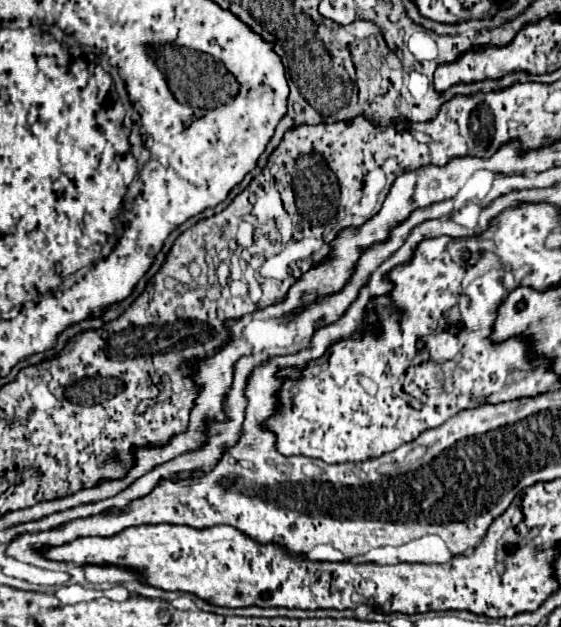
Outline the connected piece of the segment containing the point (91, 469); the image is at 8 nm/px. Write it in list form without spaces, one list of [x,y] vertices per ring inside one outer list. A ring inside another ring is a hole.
[[[178,238],[168,262],[152,280],[154,292],[144,292],[118,320],[108,322],[100,330],[80,334],[70,342],[70,352],[62,352],[62,356],[50,362],[20,372],[20,400],[30,396],[30,390],[44,380],[46,372],[50,372],[50,392],[64,398],[62,408],[32,412],[28,424],[24,424],[24,436],[28,436],[24,444],[32,452],[32,464],[40,456],[44,464],[56,464],[56,468],[68,472],[68,480],[52,484],[56,498],[76,494],[100,482],[122,480],[134,468],[134,450],[138,446],[162,448],[176,434],[186,432],[190,410],[200,392],[190,376],[196,372],[200,360],[218,354],[228,344],[230,332],[224,326],[226,320],[242,318],[256,308],[282,300],[288,288],[302,276],[300,272],[312,268],[312,264],[296,262],[286,280],[262,278],[258,272],[260,254],[256,254],[250,264],[256,268],[258,282],[262,282],[264,296],[260,304],[256,306],[250,296],[234,298],[228,290],[222,290],[222,296],[212,302],[206,294],[198,294],[198,286],[192,286],[188,262],[184,262],[186,256],[182,254],[184,248],[184,238]],[[166,386],[172,388],[172,398],[170,402],[160,402],[157,395],[161,389],[168,390]],[[144,400],[154,400],[156,404],[144,414],[136,414],[134,408]]]

